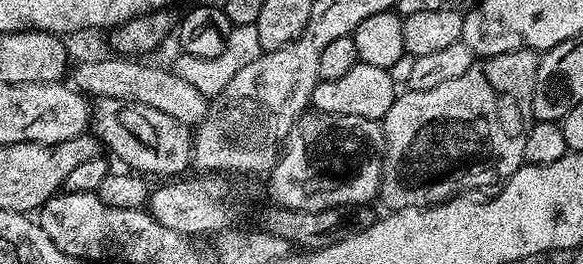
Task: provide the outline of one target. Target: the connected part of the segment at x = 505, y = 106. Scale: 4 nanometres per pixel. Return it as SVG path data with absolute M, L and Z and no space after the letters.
M523 48L477 59L466 74L434 86L434 90L401 91L382 121L384 165L379 199L384 200L385 209L431 208L461 194L475 193L475 188L488 188L495 180L503 182L524 167L526 134L534 123L532 91L537 70L537 53Z

